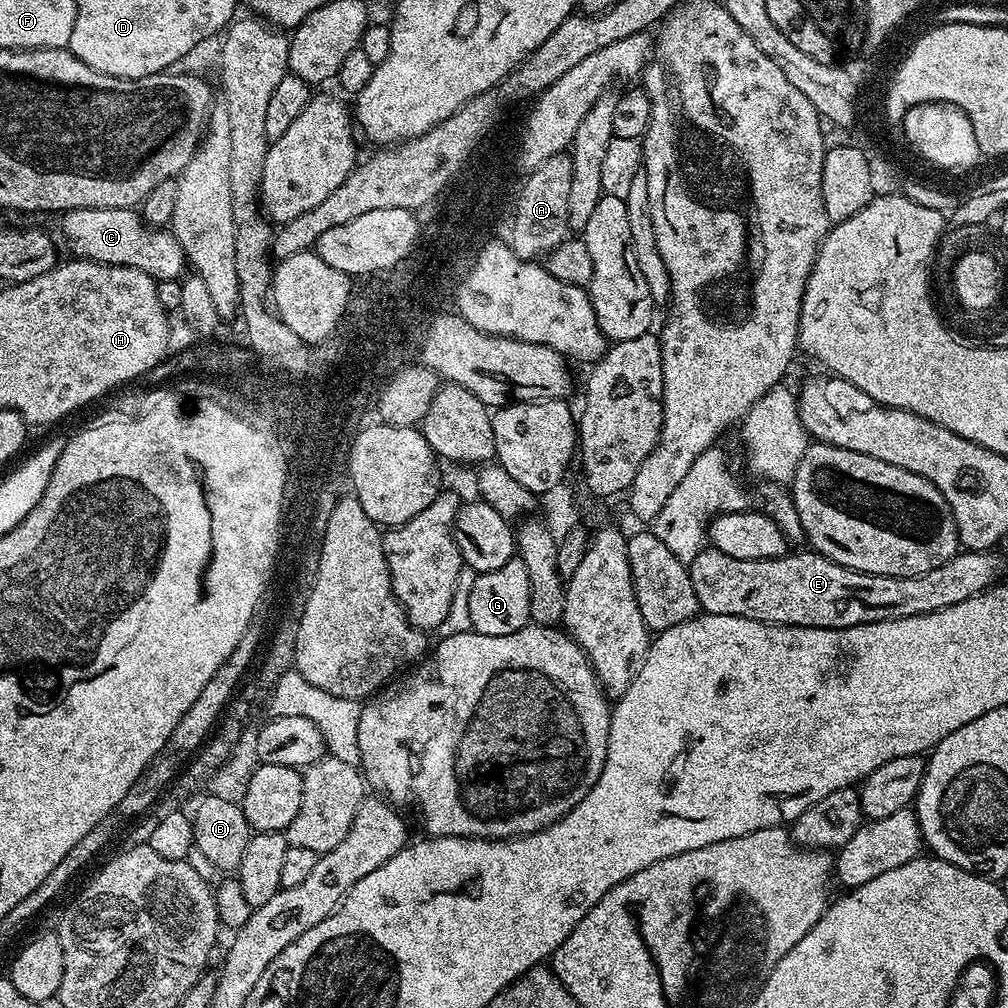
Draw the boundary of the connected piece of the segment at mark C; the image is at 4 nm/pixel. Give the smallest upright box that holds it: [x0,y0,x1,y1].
[59,208,186,280]

